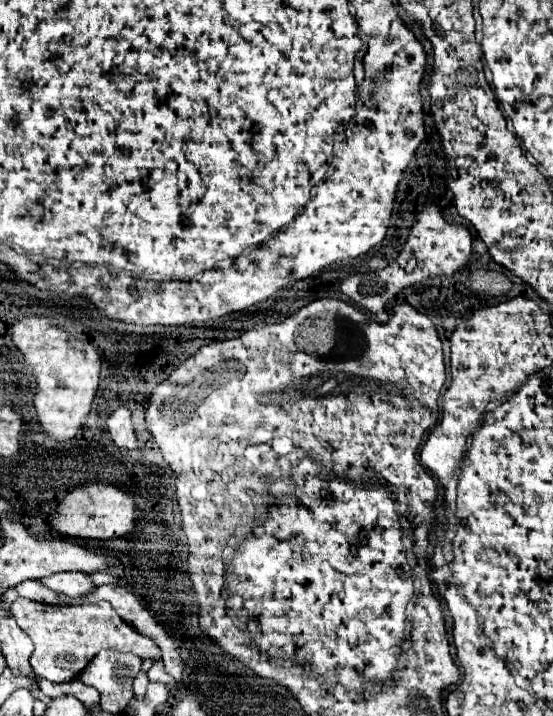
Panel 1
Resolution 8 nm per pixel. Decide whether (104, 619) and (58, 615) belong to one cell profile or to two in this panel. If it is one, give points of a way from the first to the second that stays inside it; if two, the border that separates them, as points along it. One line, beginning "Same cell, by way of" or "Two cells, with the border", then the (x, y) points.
Same cell, by way of (81, 613)

